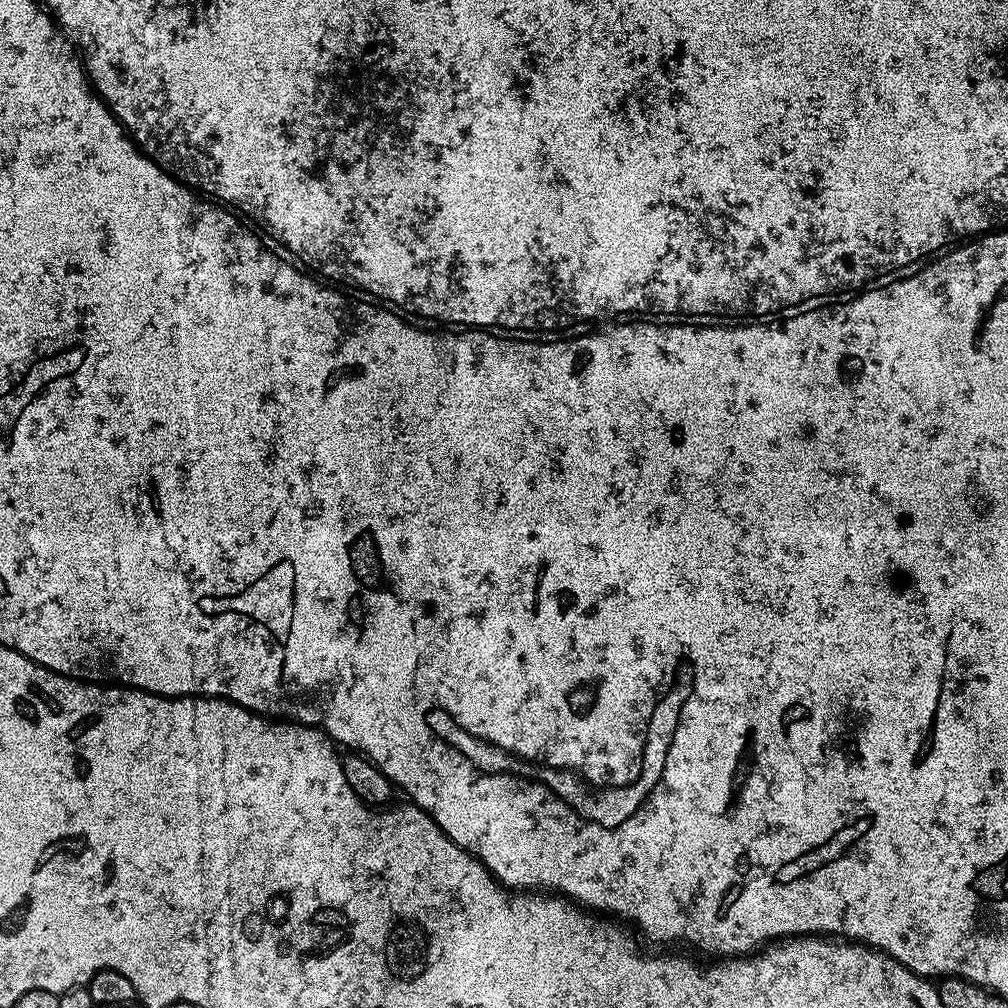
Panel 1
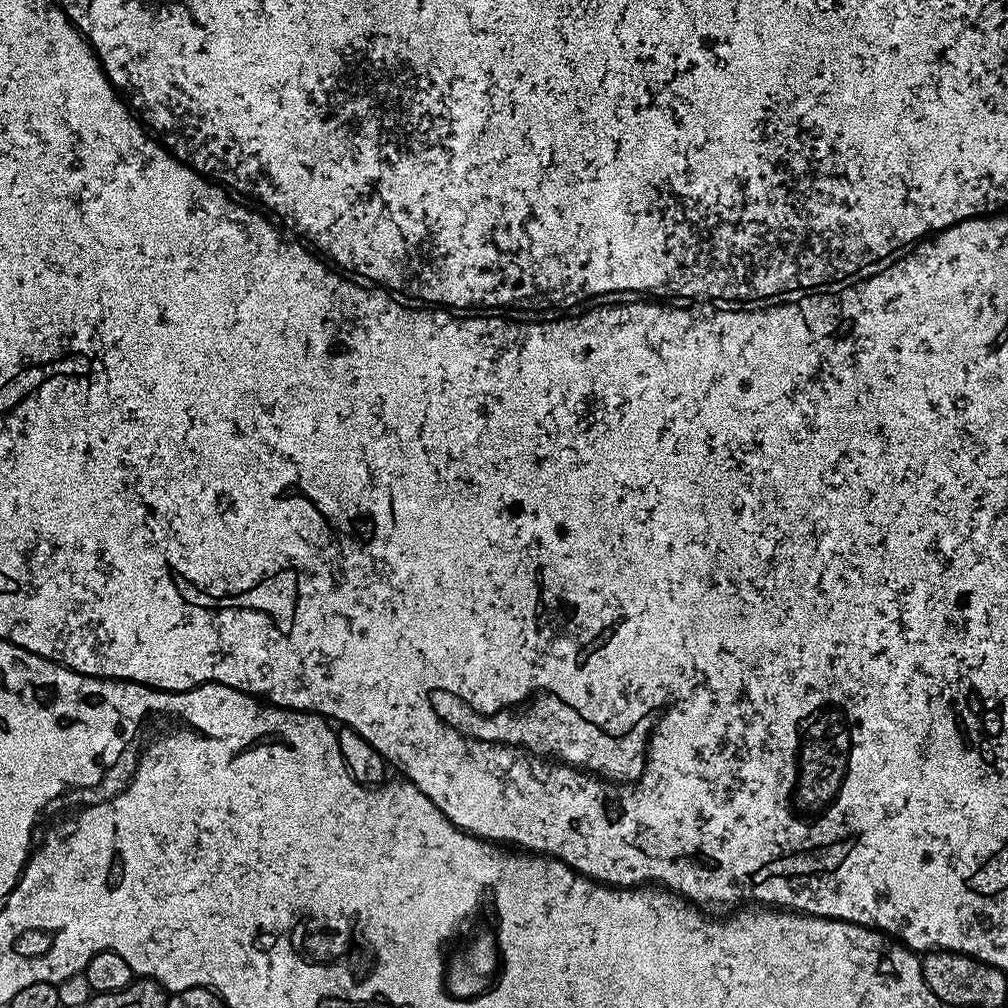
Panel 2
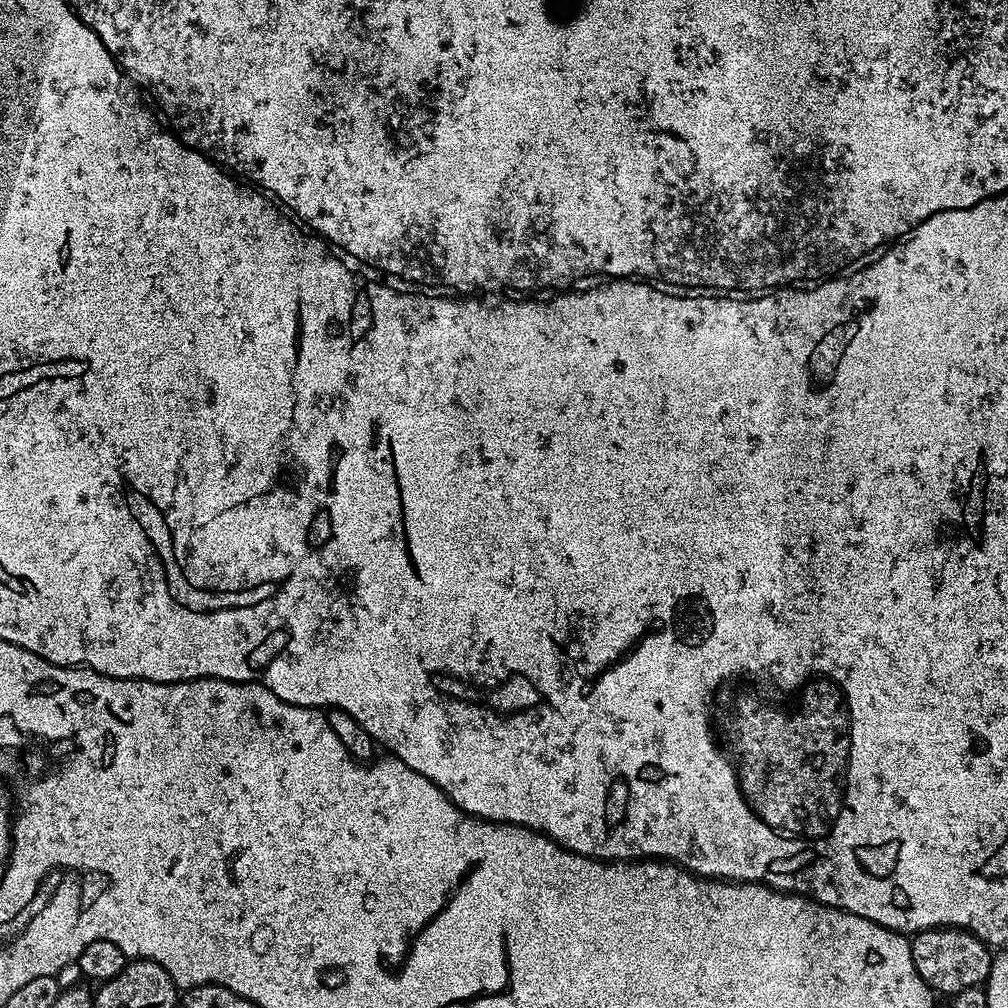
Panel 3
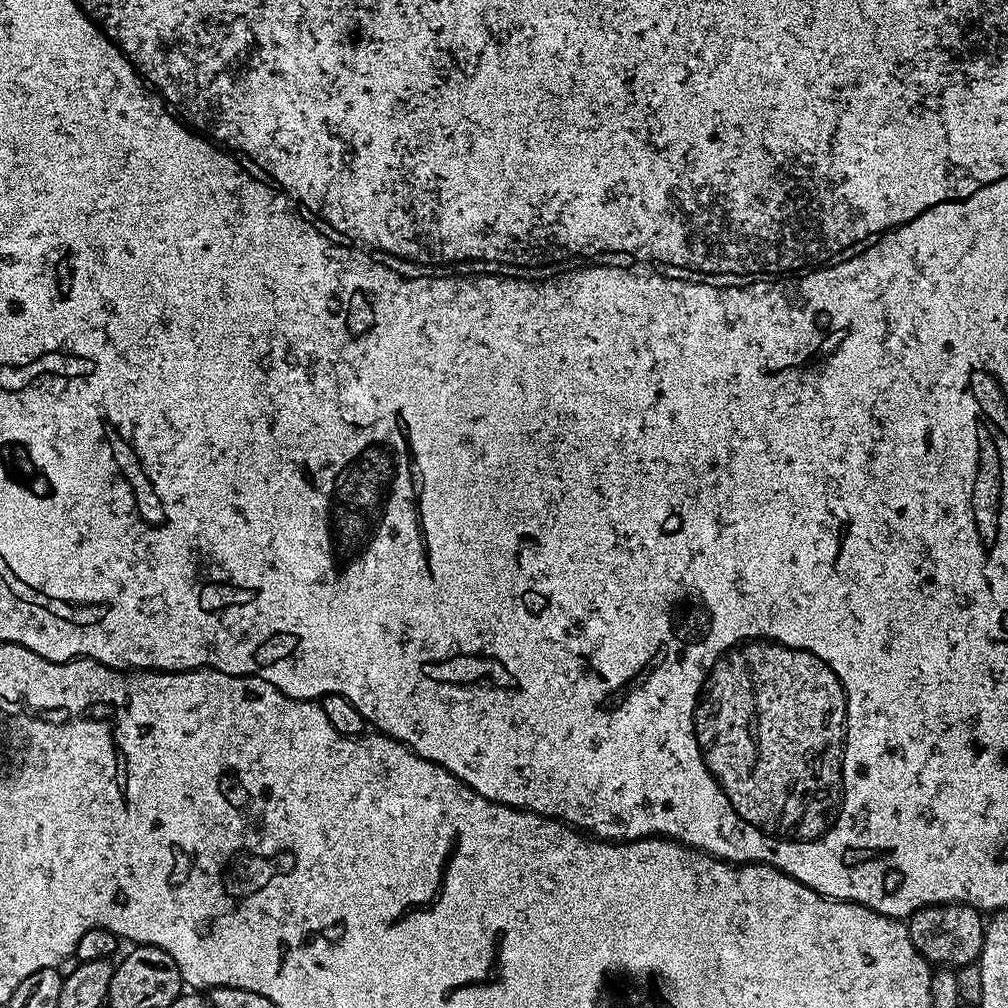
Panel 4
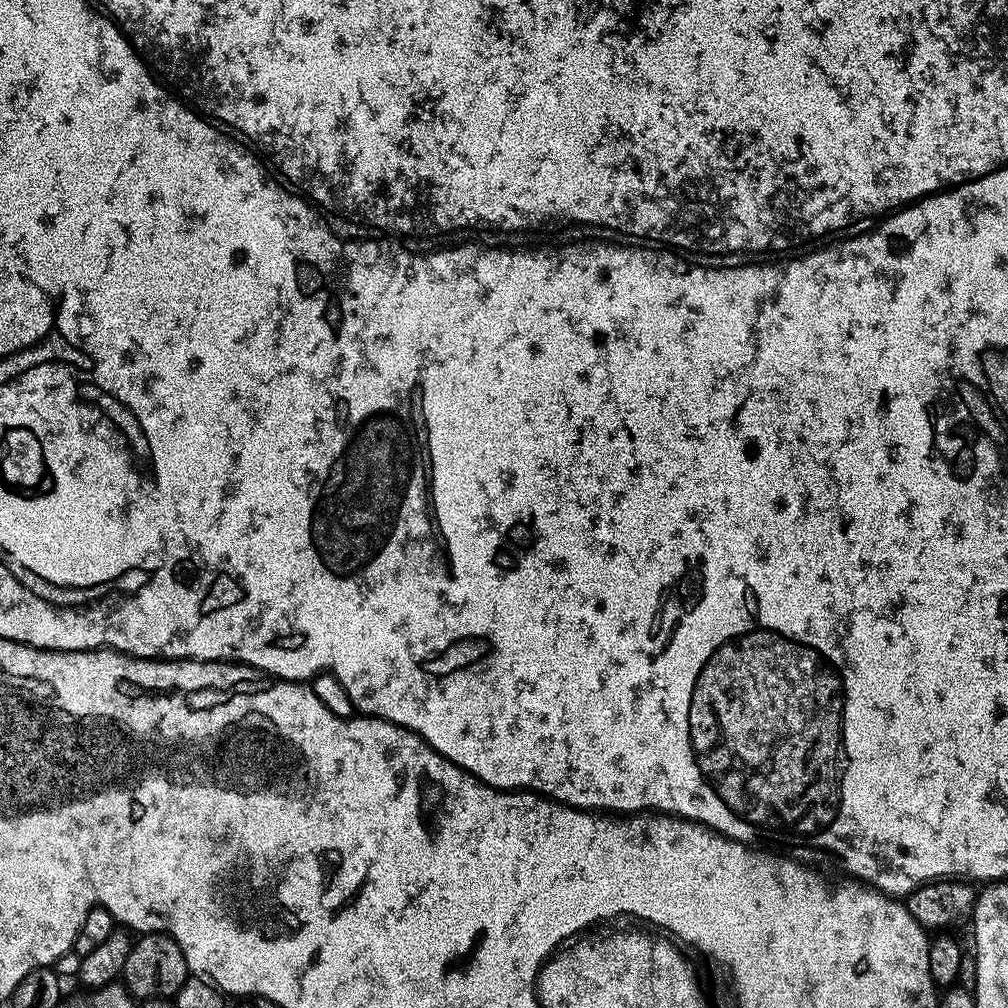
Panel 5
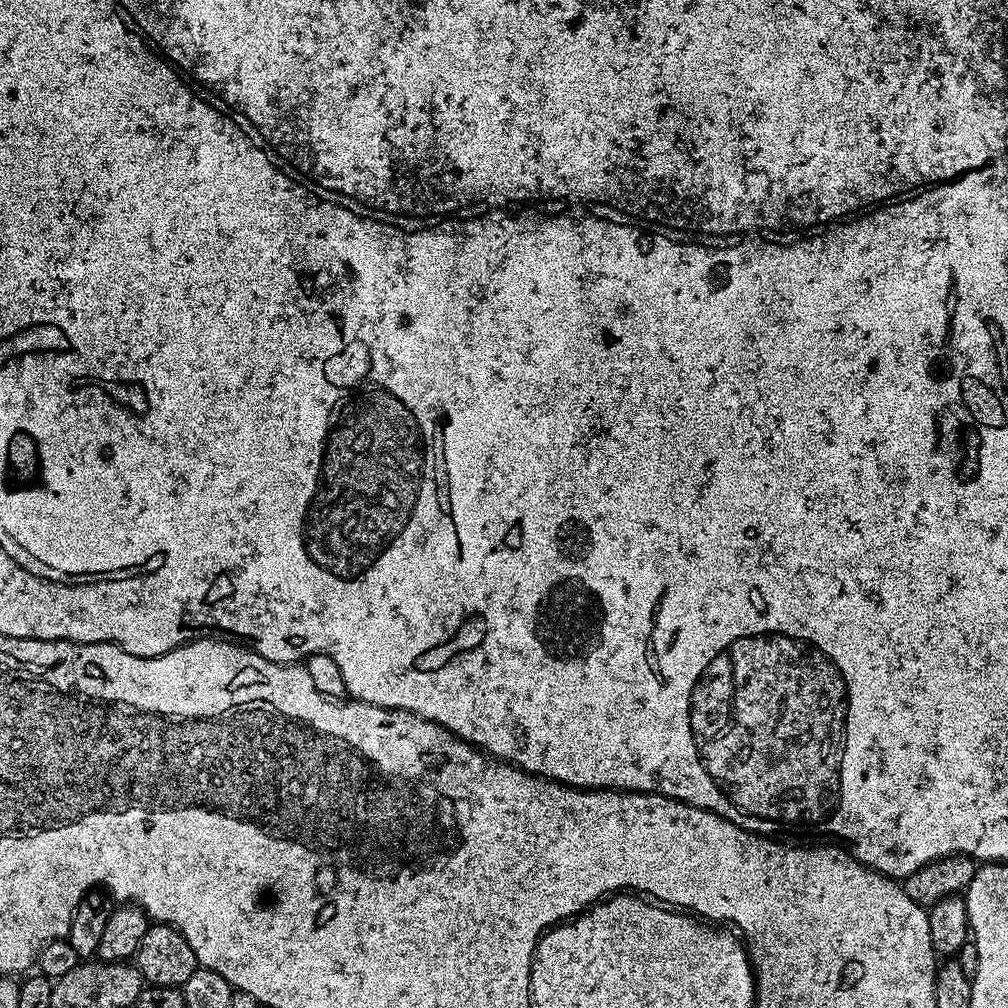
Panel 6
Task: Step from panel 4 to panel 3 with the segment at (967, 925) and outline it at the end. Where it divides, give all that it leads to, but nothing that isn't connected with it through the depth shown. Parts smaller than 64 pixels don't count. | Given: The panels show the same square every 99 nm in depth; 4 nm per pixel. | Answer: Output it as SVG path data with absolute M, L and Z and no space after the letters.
M927 928L924 932L917 932L911 937L912 957L914 958L914 970L926 982L926 986L931 988L933 993L940 992L945 998L957 996L962 990L979 988L987 981L992 969L993 949L984 941L979 940L973 932L965 932L963 928Z

